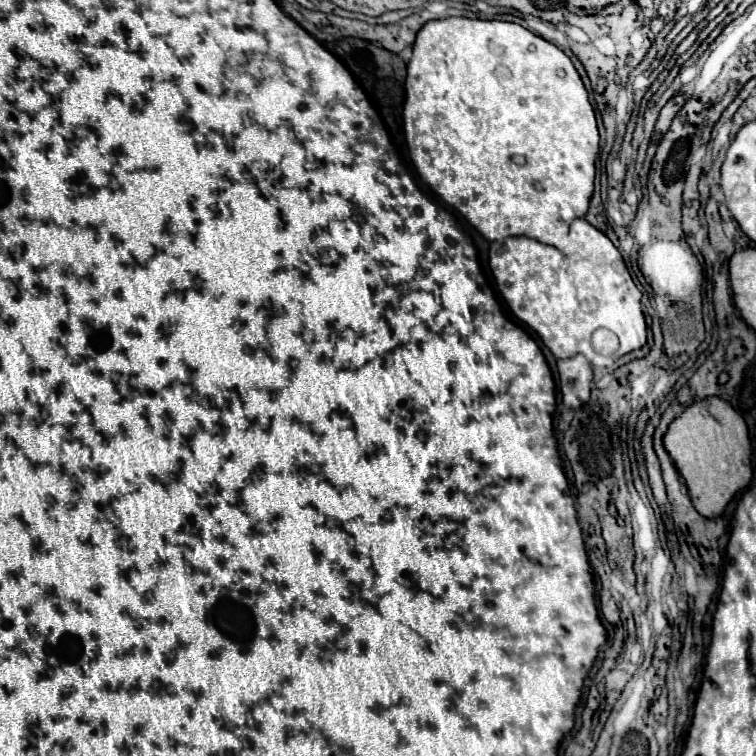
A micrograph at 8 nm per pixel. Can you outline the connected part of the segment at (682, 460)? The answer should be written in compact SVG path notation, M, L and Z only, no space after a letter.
M706 397L678 415L662 437L664 449L686 481L694 509L706 517L720 517L730 499L752 479L752 443L744 419L722 397Z

